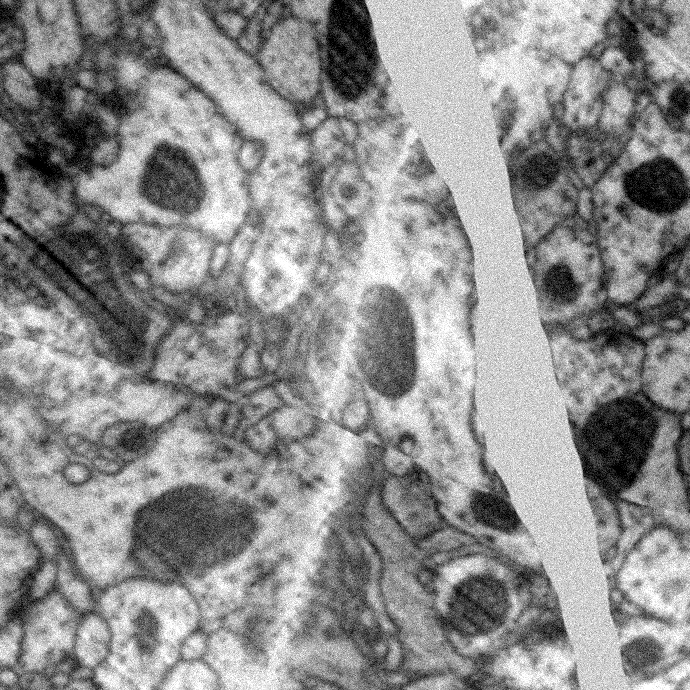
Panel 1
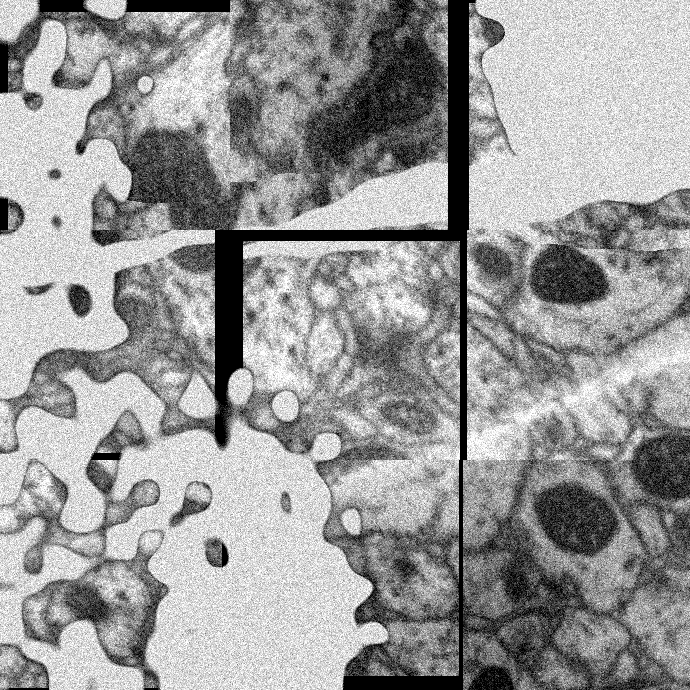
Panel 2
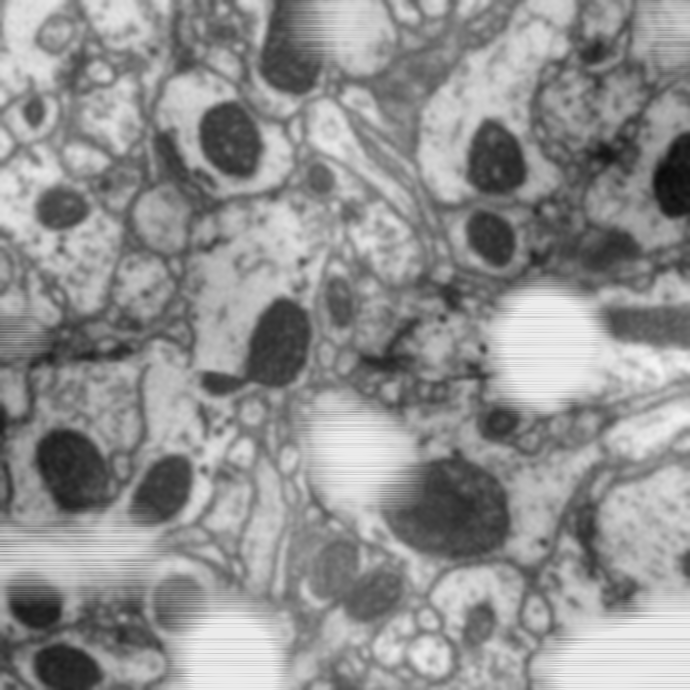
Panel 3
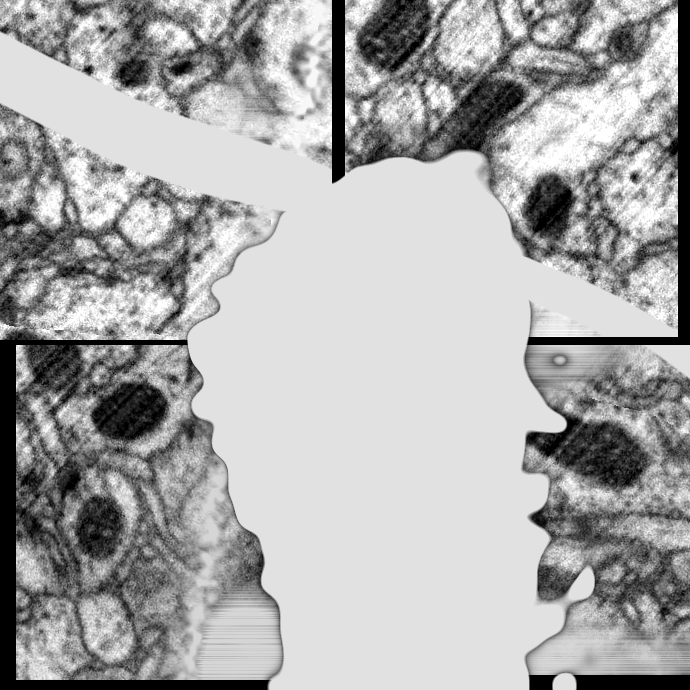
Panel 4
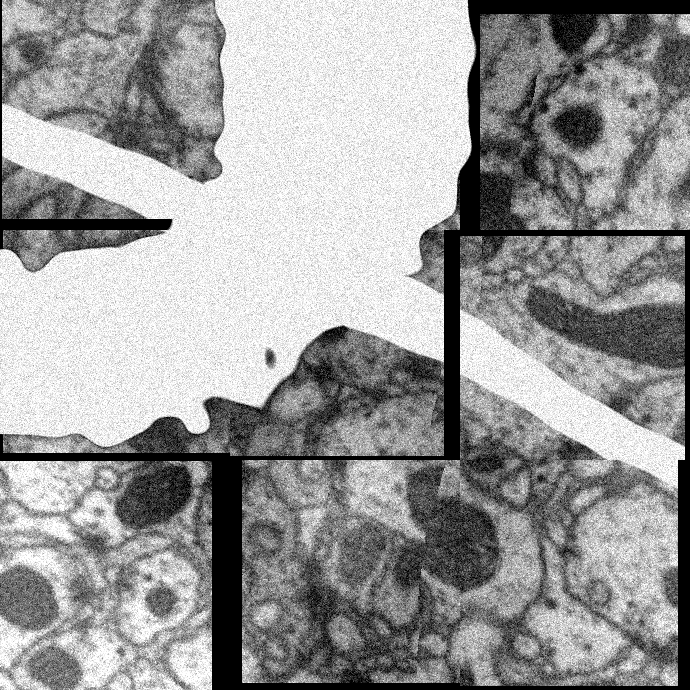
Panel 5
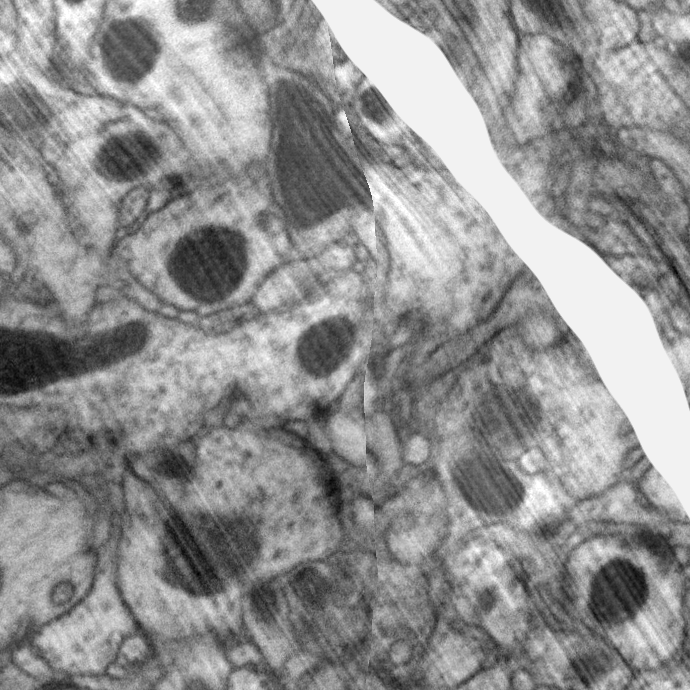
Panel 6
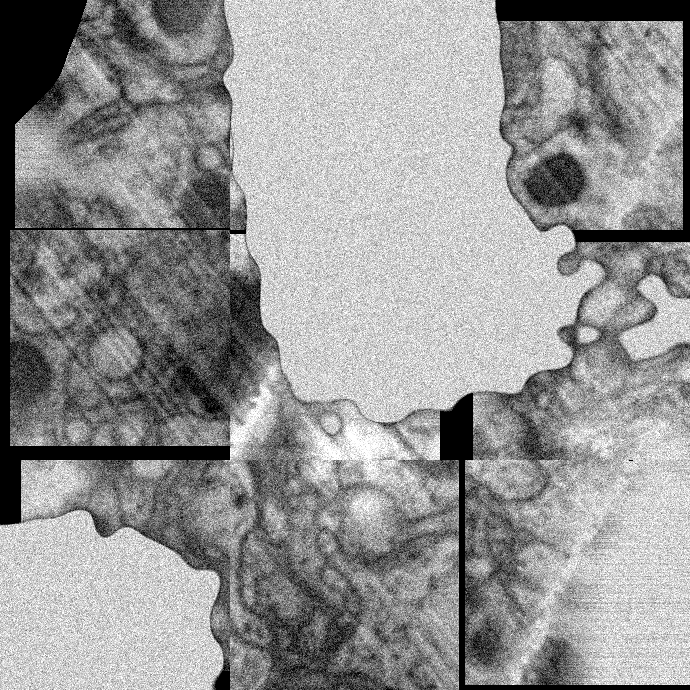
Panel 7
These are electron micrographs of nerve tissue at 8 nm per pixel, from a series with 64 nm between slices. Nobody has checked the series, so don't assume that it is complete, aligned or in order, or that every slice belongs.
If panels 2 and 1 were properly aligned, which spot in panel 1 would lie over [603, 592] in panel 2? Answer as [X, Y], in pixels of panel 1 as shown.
[552, 82]

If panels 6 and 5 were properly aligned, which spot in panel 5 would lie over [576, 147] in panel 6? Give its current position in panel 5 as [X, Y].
[151, 136]

